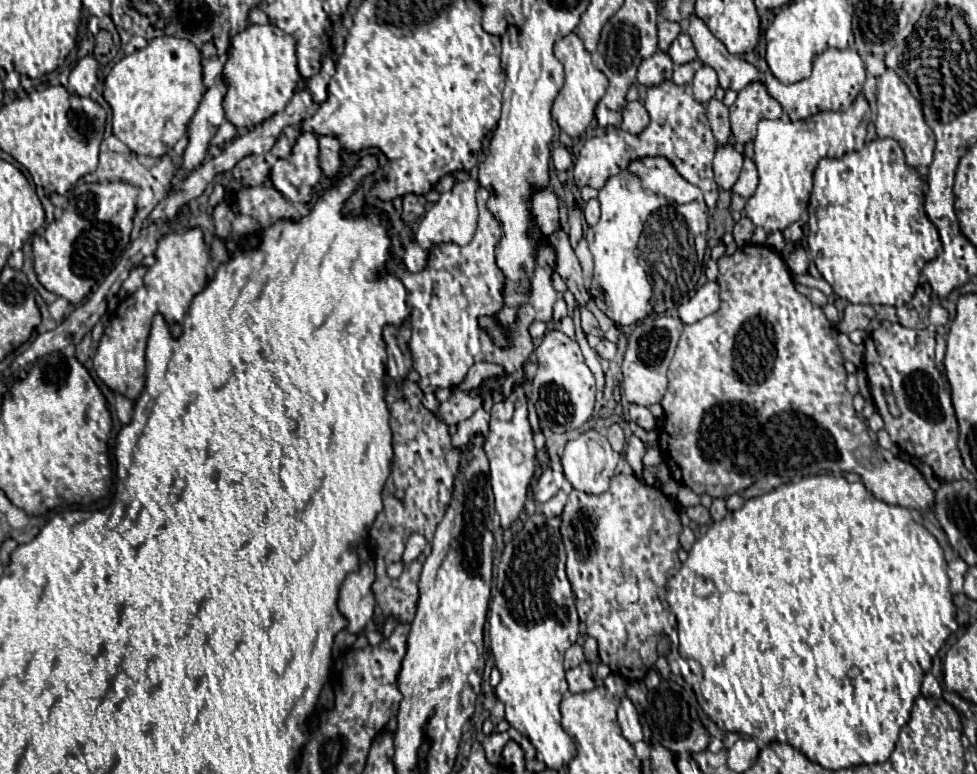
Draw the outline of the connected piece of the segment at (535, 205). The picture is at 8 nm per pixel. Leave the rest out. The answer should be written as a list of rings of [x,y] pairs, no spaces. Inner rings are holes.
[[[537,188],[531,194],[531,212],[545,236],[559,228],[559,200],[551,188]]]

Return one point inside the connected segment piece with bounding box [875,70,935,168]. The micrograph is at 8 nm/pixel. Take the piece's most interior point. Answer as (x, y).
(899, 116)

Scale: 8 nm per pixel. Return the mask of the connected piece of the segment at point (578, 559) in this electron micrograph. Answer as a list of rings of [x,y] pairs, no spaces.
[[[615,474],[611,478],[611,488],[599,496],[591,496],[579,490],[571,490],[567,504],[563,508],[563,524],[561,524],[561,534],[563,534],[563,544],[565,544],[565,552],[567,552],[567,578],[573,586],[573,594],[575,594],[575,604],[577,604],[577,612],[579,618],[587,624],[587,634],[593,636],[599,642],[599,658],[603,664],[607,664],[611,668],[613,674],[621,674],[625,680],[629,682],[637,682],[643,680],[647,670],[655,664],[657,660],[657,642],[663,636],[663,624],[669,624],[668,618],[671,613],[670,607],[665,599],[665,591],[667,580],[671,576],[675,576],[675,572],[679,572],[681,562],[677,558],[679,552],[679,532],[681,532],[681,522],[679,522],[679,514],[675,512],[673,504],[667,500],[667,496],[653,488],[647,486],[643,482],[639,482],[633,474]]]

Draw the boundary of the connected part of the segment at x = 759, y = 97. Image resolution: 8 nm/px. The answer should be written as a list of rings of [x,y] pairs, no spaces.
[[[761,82],[749,84],[737,94],[731,110],[731,130],[733,140],[743,146],[755,138],[755,128],[759,120],[777,116],[781,118],[783,110],[775,98],[771,98]]]

